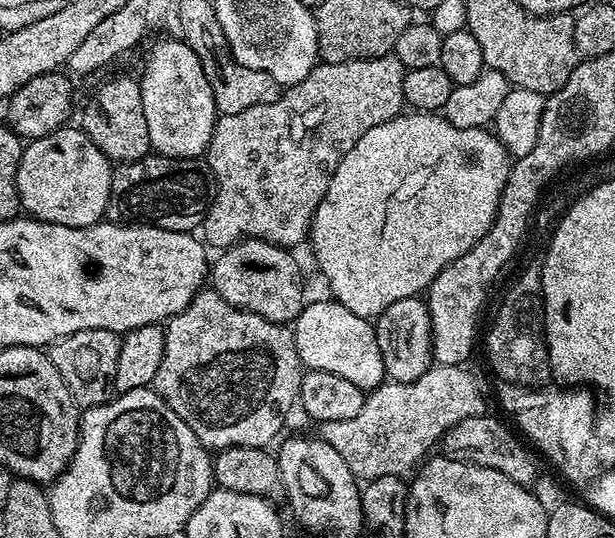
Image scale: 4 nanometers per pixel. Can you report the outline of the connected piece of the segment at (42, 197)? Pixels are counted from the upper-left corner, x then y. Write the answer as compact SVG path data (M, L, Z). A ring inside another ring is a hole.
M63 125L39 139L29 140L22 148L20 169L16 173L18 196L22 211L27 216L42 219L45 223L68 225L69 227L90 227L103 222L108 205L112 161L92 142L81 126Z

